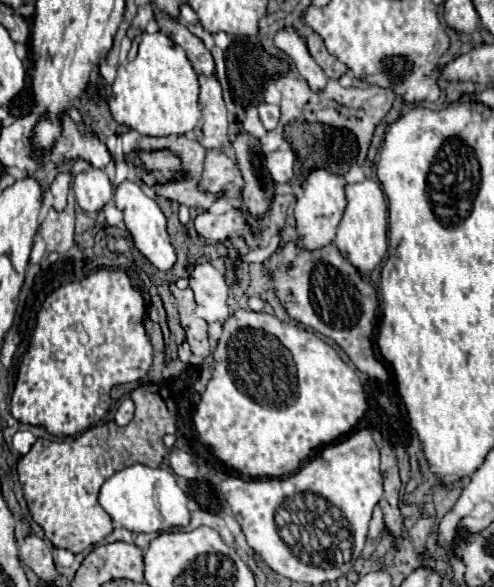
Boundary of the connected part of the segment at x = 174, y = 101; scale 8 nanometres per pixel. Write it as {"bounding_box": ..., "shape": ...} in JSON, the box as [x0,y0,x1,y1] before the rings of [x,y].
{"bounding_box":[110,32,202,136],"shape":[[[142,32],[132,40],[126,60],[118,66],[112,84],[110,112],[116,122],[144,136],[180,136],[192,132],[200,122],[202,112],[198,108],[198,92],[198,74],[194,72],[184,48],[174,44],[162,32]]]}

